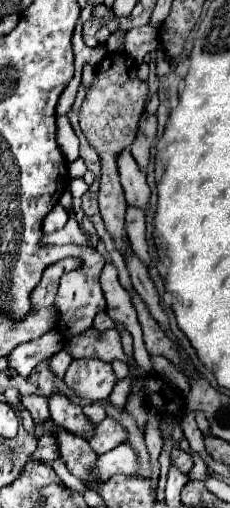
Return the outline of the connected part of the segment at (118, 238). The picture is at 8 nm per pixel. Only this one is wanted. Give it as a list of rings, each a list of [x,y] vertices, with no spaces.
[[[109,52],[101,60],[101,64],[97,66],[95,80],[91,82],[91,88],[87,90],[87,96],[85,96],[81,112],[79,112],[79,126],[81,126],[83,134],[87,136],[89,144],[97,150],[97,154],[101,158],[101,178],[99,178],[101,216],[103,216],[103,222],[105,222],[107,230],[111,232],[117,248],[123,254],[125,254],[125,250],[129,250],[129,244],[123,236],[125,234],[125,222],[123,220],[125,220],[127,202],[125,202],[123,188],[119,182],[115,158],[121,150],[131,146],[135,132],[137,132],[139,116],[143,112],[143,106],[145,106],[145,98],[147,98],[147,82],[141,82],[137,78],[135,60],[131,56],[127,56],[125,52]]]

